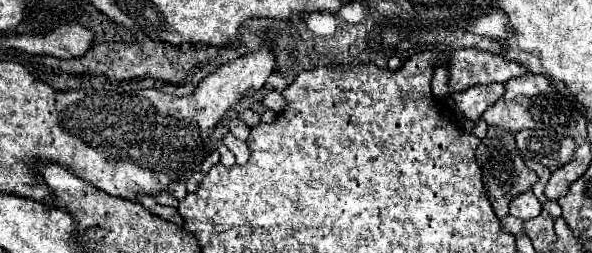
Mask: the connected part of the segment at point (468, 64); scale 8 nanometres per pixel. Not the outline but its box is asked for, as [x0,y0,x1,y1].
[449,49,527,91]

